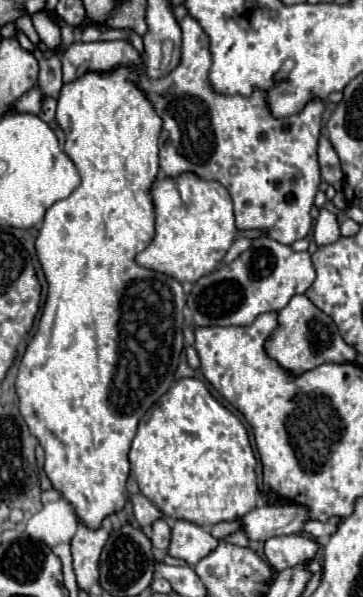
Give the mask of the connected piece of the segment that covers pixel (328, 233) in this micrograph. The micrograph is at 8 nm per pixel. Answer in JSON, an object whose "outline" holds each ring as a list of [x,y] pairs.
{"outline":[[[324,207],[320,209],[320,215],[316,219],[312,239],[314,239],[316,245],[328,245],[328,243],[334,243],[334,241],[340,239],[340,225],[336,221],[336,215],[326,211]]]}

